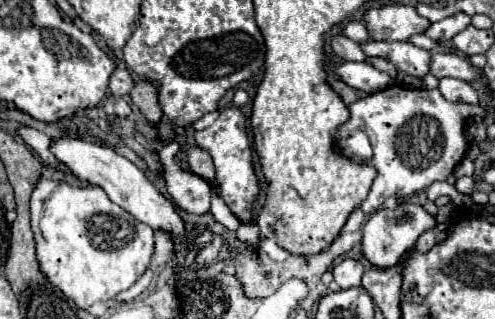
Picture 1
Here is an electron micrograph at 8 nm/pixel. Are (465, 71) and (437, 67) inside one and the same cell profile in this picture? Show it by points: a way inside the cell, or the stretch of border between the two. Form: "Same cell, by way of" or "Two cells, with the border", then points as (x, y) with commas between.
Same cell, by way of (464, 68), (447, 62)

